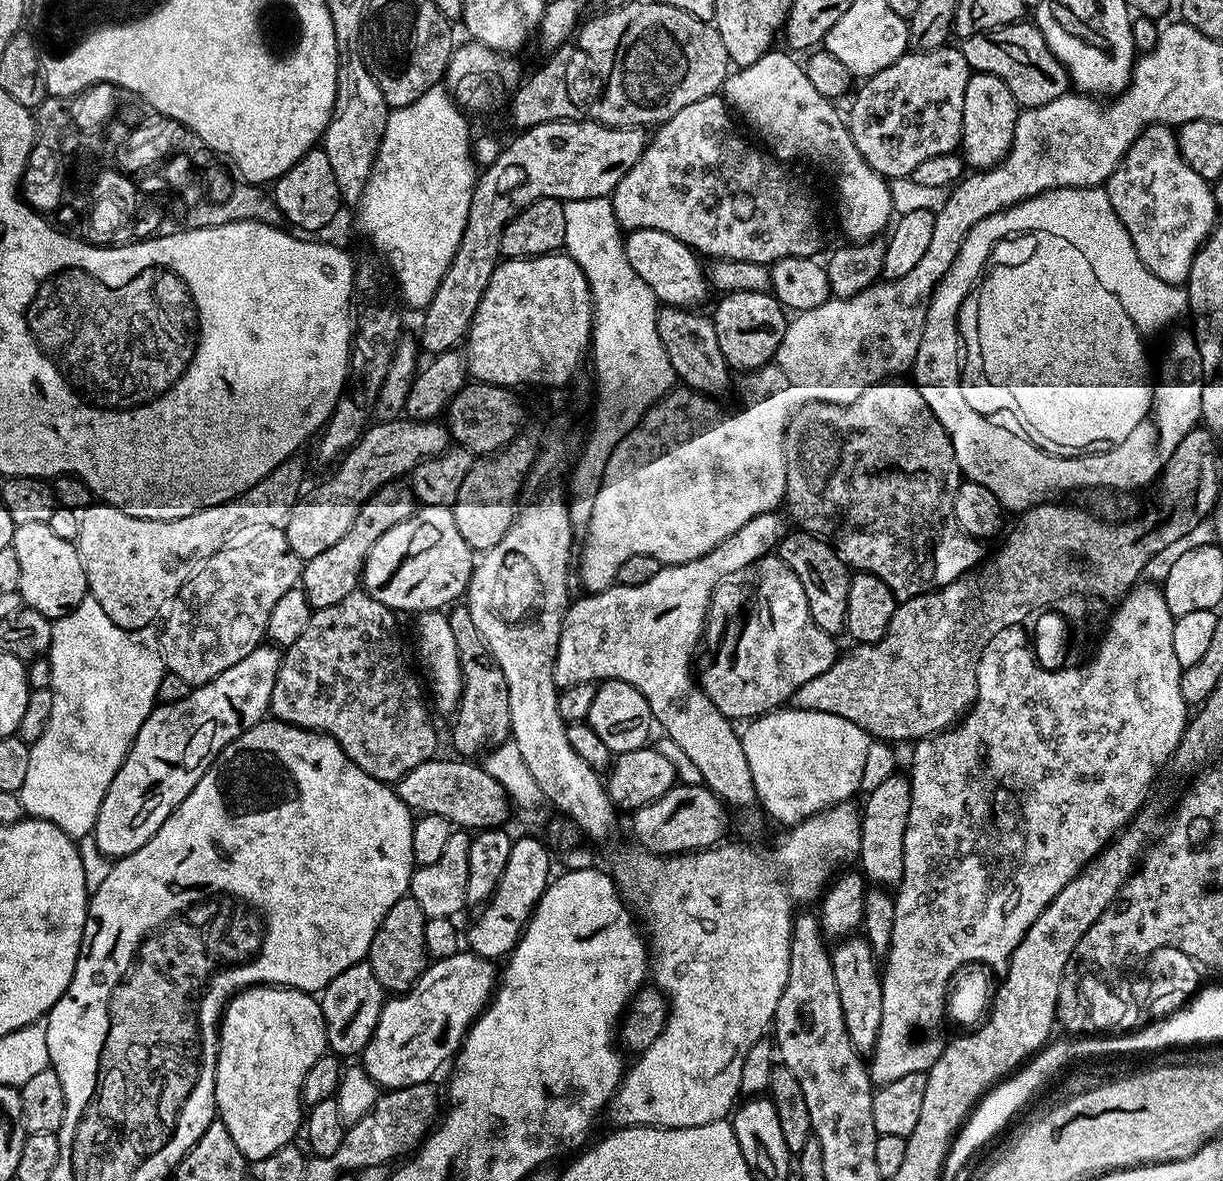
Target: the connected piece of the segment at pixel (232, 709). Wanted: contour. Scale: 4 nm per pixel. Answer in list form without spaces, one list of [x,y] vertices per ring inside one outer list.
[[[261,642],[242,662],[230,666],[230,670],[222,670],[218,678],[209,684],[193,687],[188,696],[181,700],[161,703],[153,708],[151,714],[142,722],[142,730],[134,738],[130,750],[126,754],[124,764],[114,774],[114,782],[106,790],[102,799],[101,809],[98,810],[94,839],[96,848],[104,856],[119,858],[134,854],[166,822],[166,818],[178,805],[185,800],[198,786],[198,778],[206,774],[206,770],[218,758],[218,754],[227,744],[234,742],[247,728],[253,728],[265,719],[270,712],[270,694],[274,694],[274,680],[278,678],[280,658],[282,652],[279,647],[268,642]]]

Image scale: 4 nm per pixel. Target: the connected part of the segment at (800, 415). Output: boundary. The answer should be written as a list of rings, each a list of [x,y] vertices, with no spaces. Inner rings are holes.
[[[889,378],[882,384],[870,386],[858,394],[858,398],[854,398],[854,402],[849,404],[826,404],[823,402],[813,402],[810,404],[801,404],[798,411],[792,415],[788,423],[788,429],[784,435],[784,453],[786,454],[786,501],[787,515],[797,520],[799,527],[807,532],[809,536],[816,536],[819,540],[823,540],[825,544],[829,544],[831,548],[840,555],[840,559],[848,565],[849,569],[858,572],[869,572],[878,578],[882,578],[882,582],[886,582],[886,586],[890,586],[890,590],[895,594],[897,601],[908,600],[912,596],[917,596],[923,592],[933,592],[936,588],[944,588],[950,582],[954,582],[959,576],[965,576],[967,572],[973,571],[985,559],[986,552],[982,549],[981,541],[975,540],[973,536],[968,536],[956,521],[954,514],[954,494],[958,490],[958,486],[962,483],[962,473],[956,455],[954,454],[954,446],[950,442],[950,438],[946,434],[946,430],[942,426],[942,422],[938,422],[938,418],[930,410],[930,406],[926,406],[926,398],[922,398],[919,388],[915,383],[908,382],[903,384],[903,379]],[[900,526],[916,526],[916,538],[918,542],[914,544],[914,552],[912,548],[896,552],[890,542],[888,532]]]

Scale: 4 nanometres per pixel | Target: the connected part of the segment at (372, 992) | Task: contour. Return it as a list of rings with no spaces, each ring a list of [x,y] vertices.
[[[361,962],[342,970],[338,978],[334,978],[324,987],[319,997],[328,1035],[328,1048],[341,1058],[359,1057],[378,1026],[378,1018],[384,1009],[385,999],[386,991],[379,984],[367,962]]]

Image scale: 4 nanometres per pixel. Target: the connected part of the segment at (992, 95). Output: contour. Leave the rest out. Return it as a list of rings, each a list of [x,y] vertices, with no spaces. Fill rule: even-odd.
[[[973,72],[970,82],[966,82],[966,102],[962,102],[962,134],[960,148],[962,159],[969,169],[983,170],[1001,164],[1006,154],[1012,149],[1014,142],[1014,126],[1018,122],[1021,109],[1018,107],[1014,94],[1010,94],[1010,86],[1002,78],[994,78],[994,74]]]

